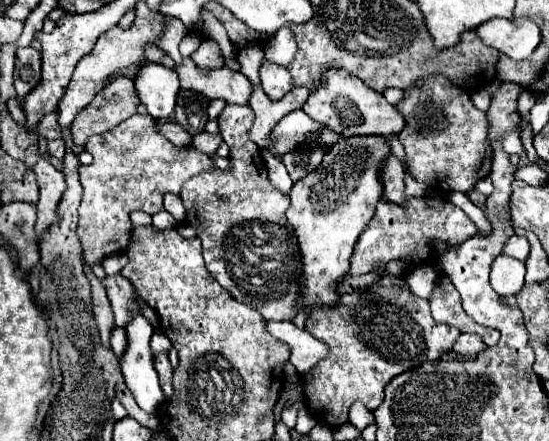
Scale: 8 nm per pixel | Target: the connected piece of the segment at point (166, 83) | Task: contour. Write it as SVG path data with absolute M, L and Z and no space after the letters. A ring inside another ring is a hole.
M149 61L143 65L133 81L141 103L147 107L151 117L161 121L173 115L179 91L179 79L175 77L173 69Z

